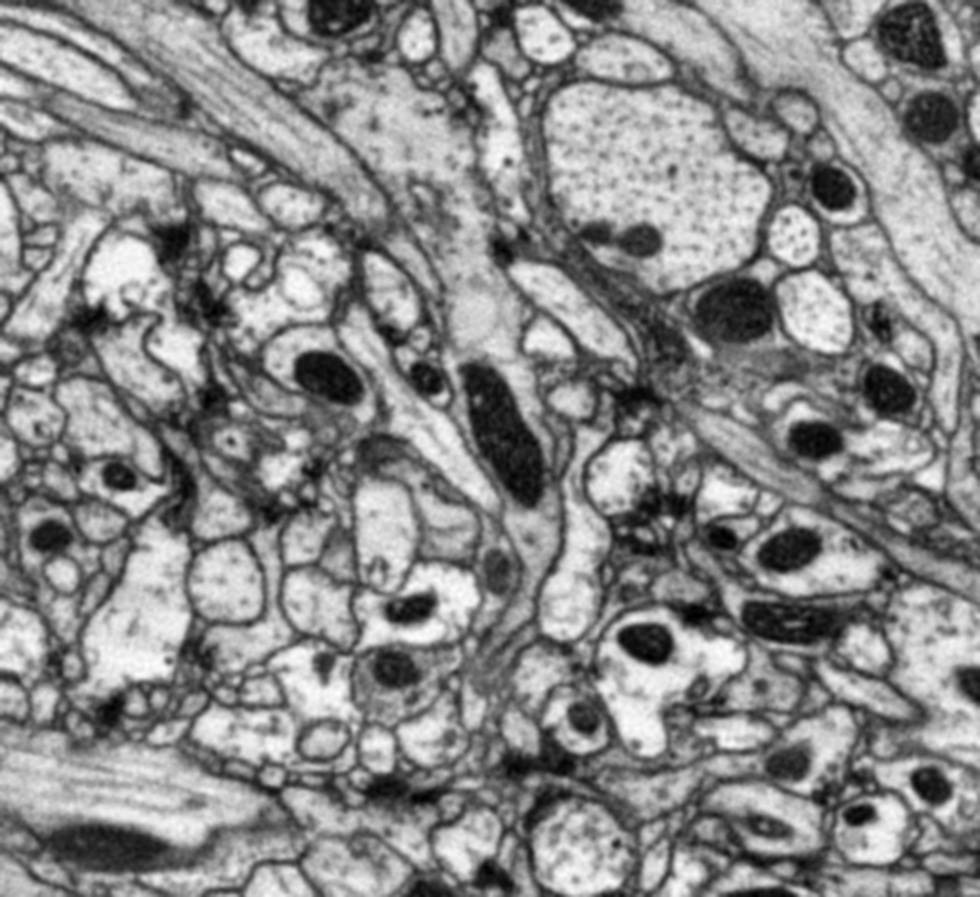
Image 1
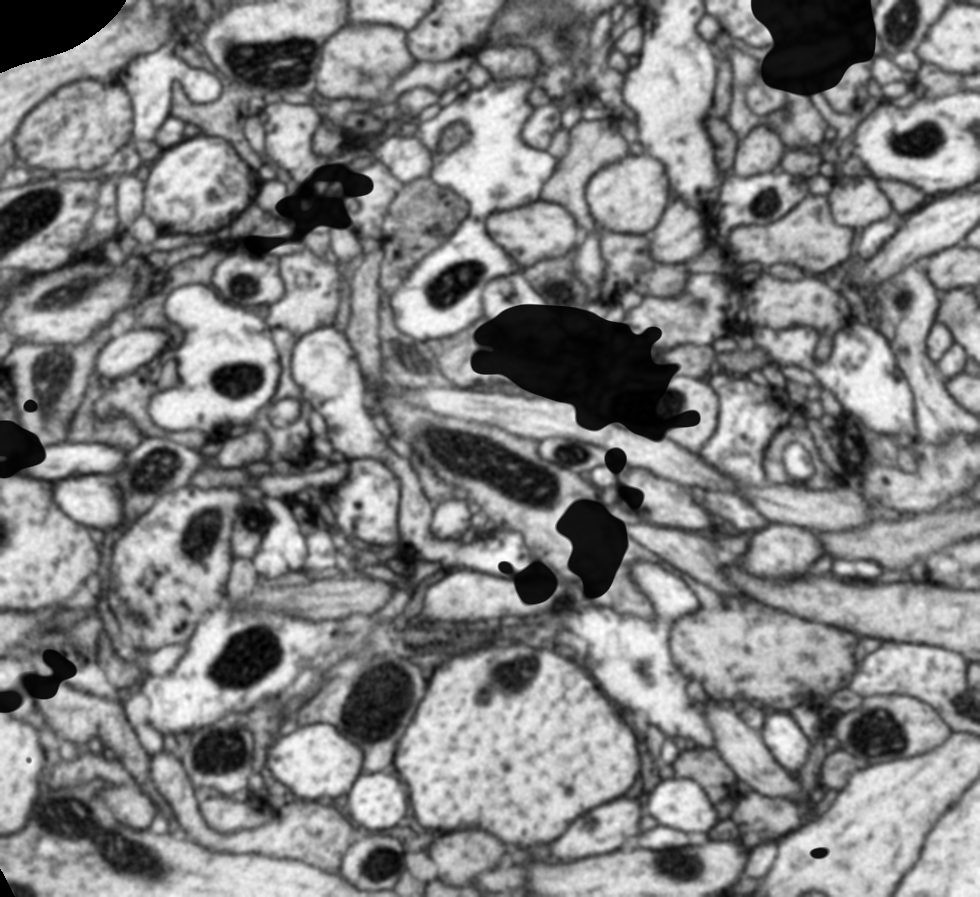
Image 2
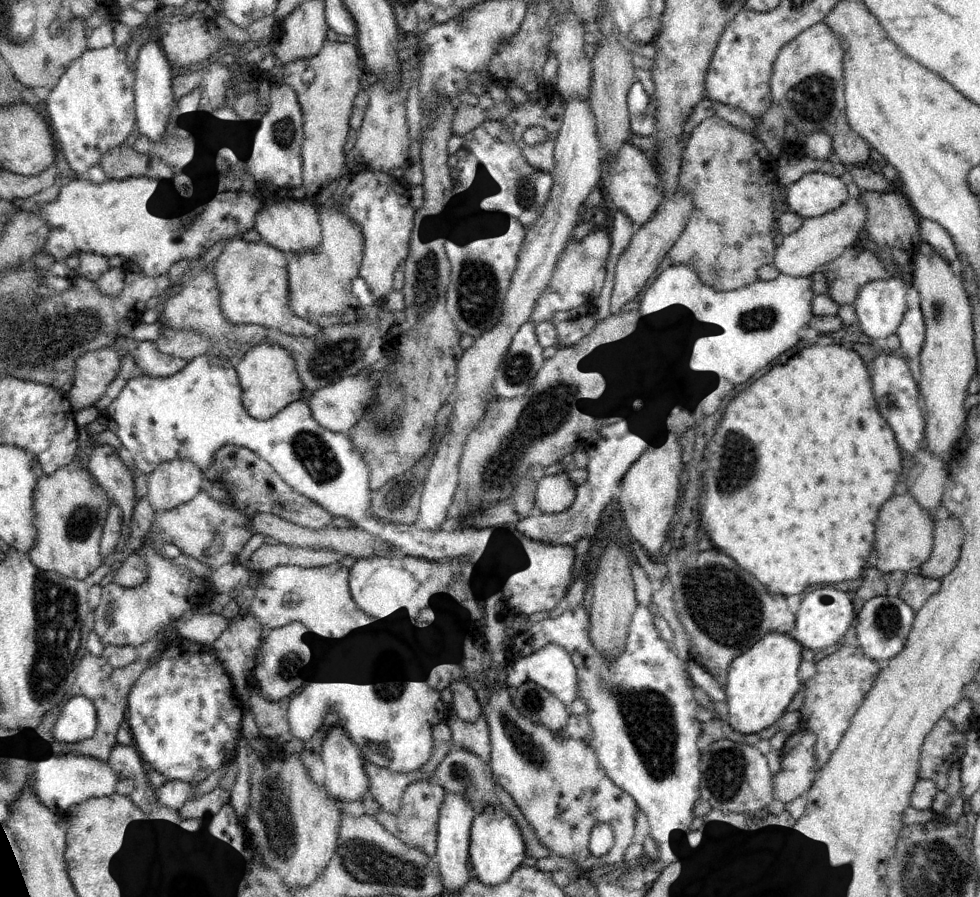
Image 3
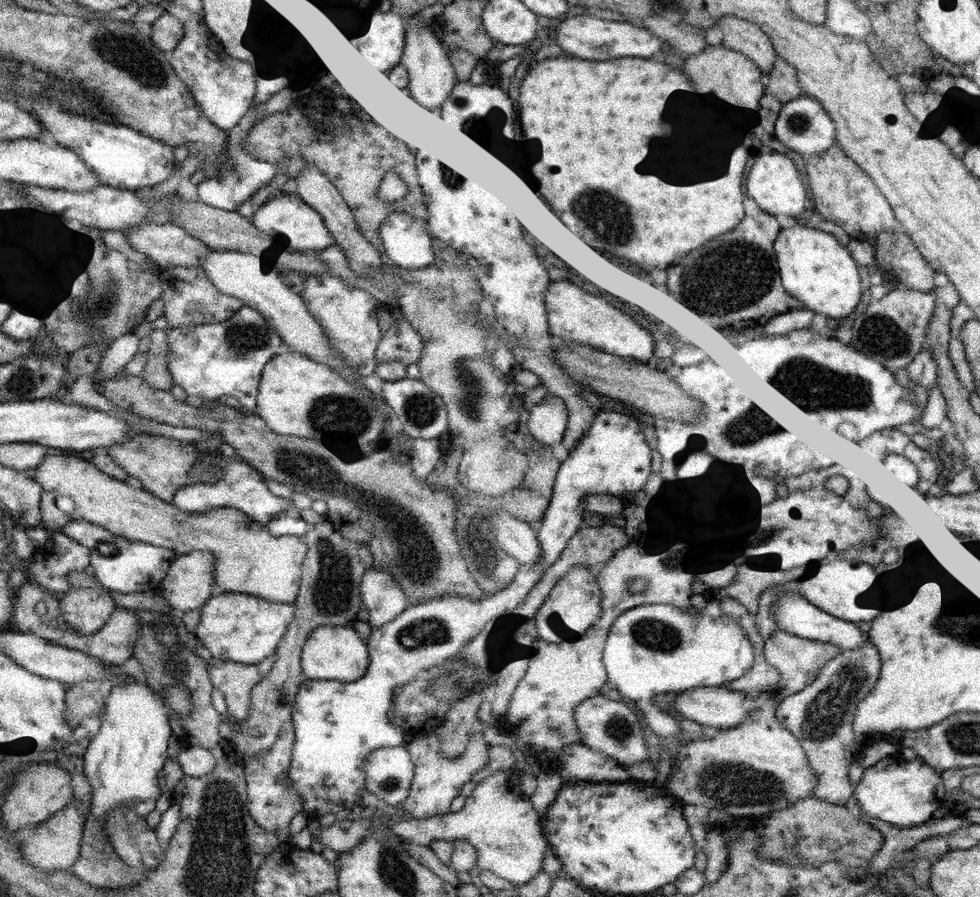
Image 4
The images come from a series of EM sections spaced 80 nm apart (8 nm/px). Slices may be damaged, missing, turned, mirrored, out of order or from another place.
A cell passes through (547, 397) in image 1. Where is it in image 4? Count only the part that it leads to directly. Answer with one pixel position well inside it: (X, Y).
(547, 419)

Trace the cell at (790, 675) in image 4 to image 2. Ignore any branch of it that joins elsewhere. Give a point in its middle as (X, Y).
(86, 426)

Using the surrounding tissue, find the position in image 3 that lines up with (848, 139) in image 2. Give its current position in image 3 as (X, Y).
(238, 38)

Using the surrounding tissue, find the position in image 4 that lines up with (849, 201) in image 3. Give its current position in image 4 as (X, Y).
(397, 11)

